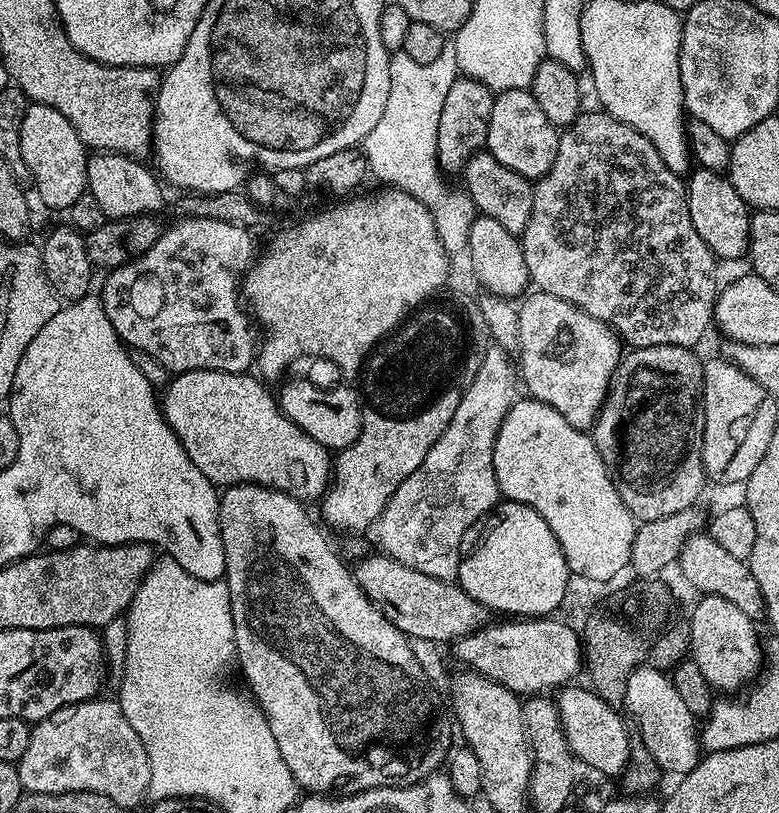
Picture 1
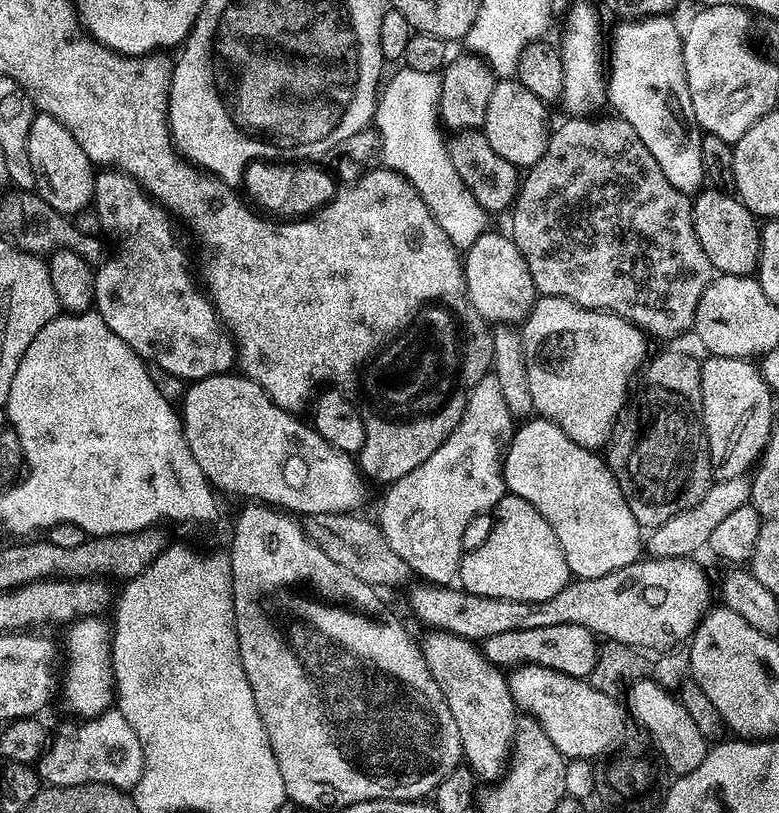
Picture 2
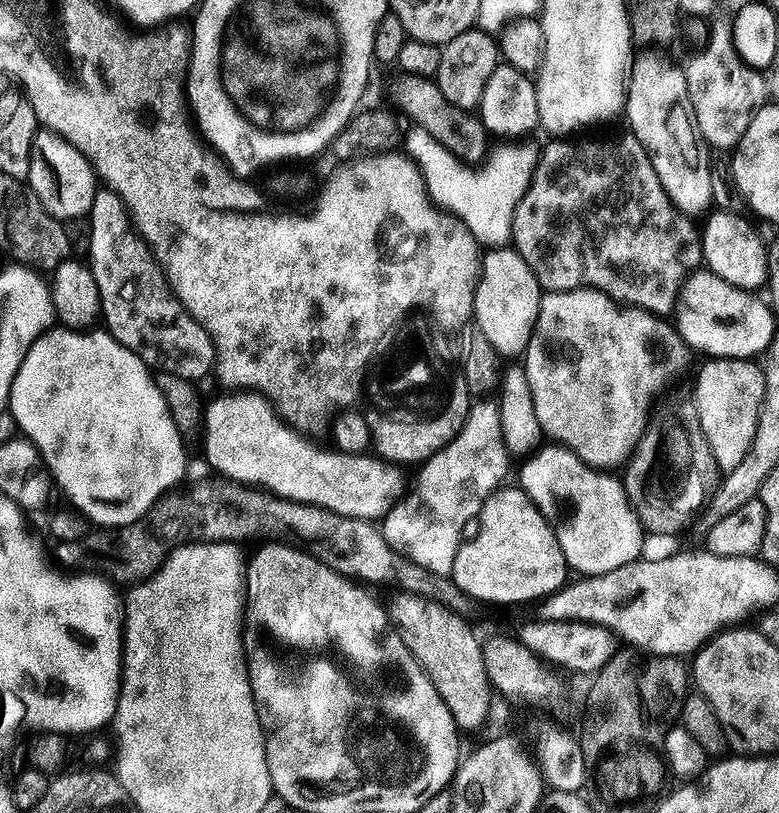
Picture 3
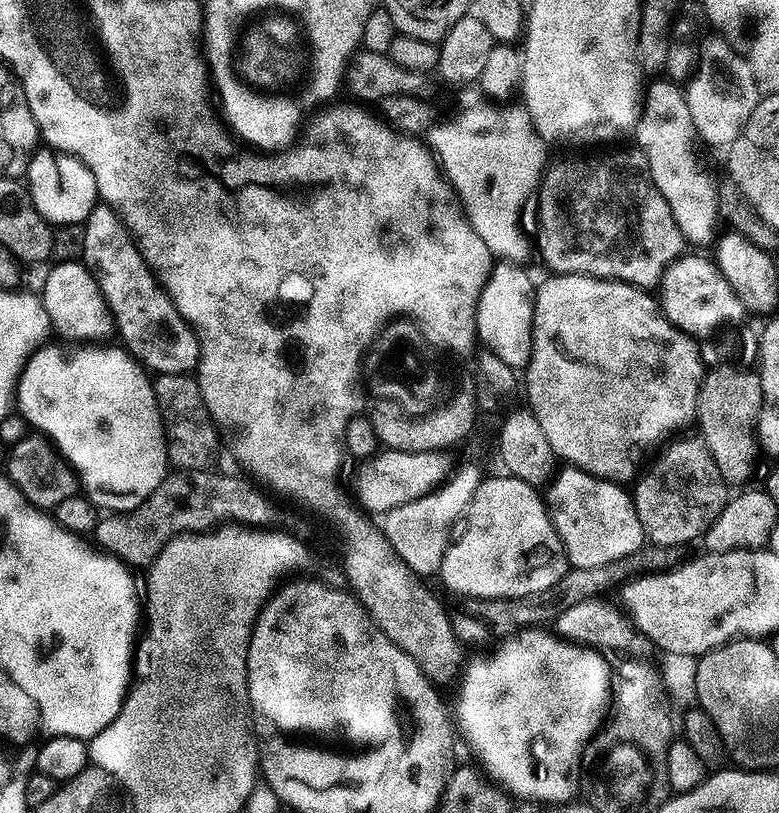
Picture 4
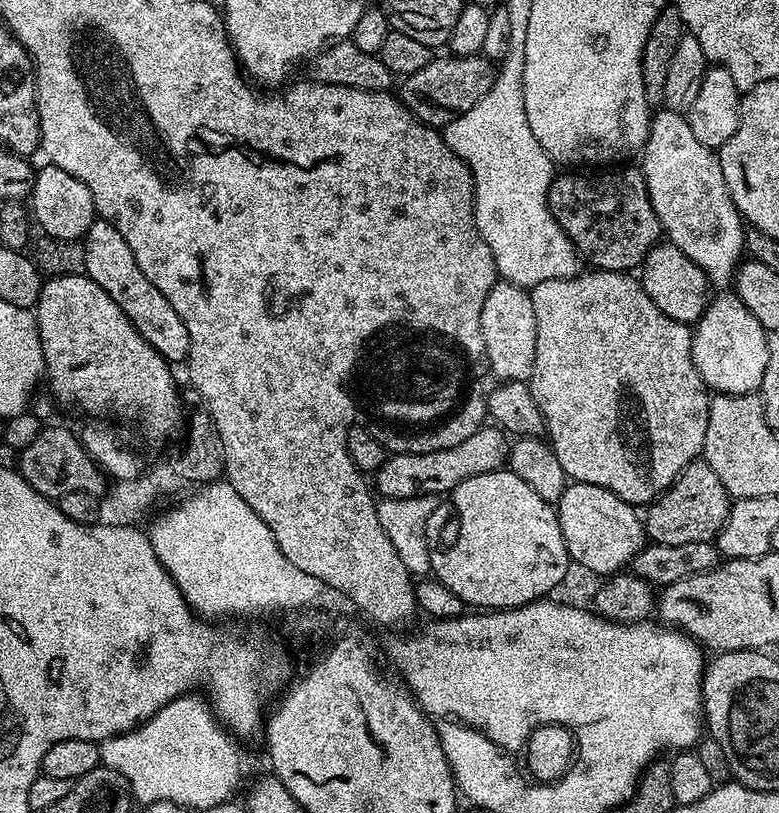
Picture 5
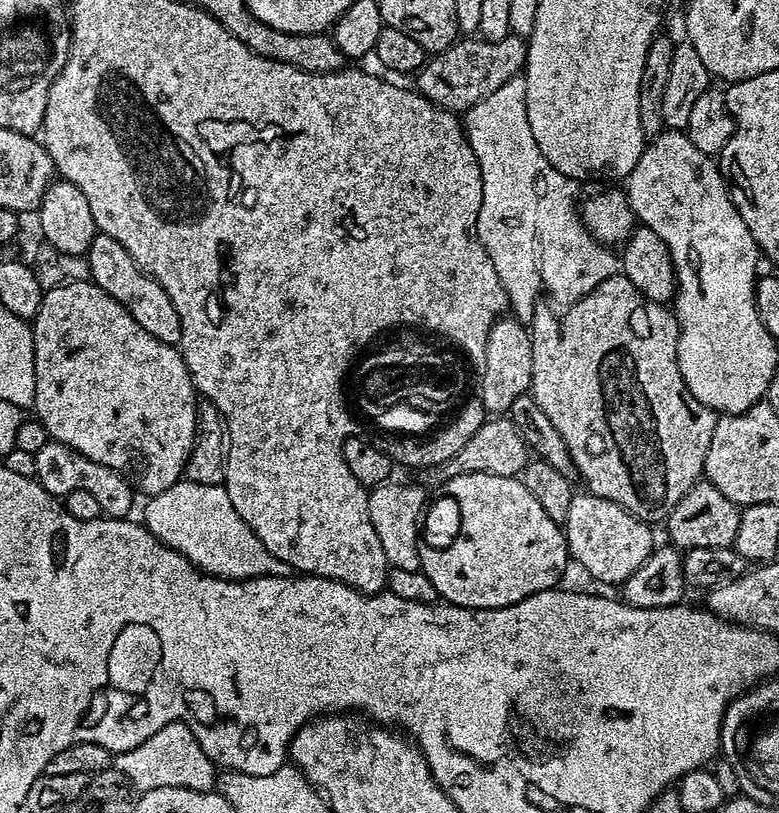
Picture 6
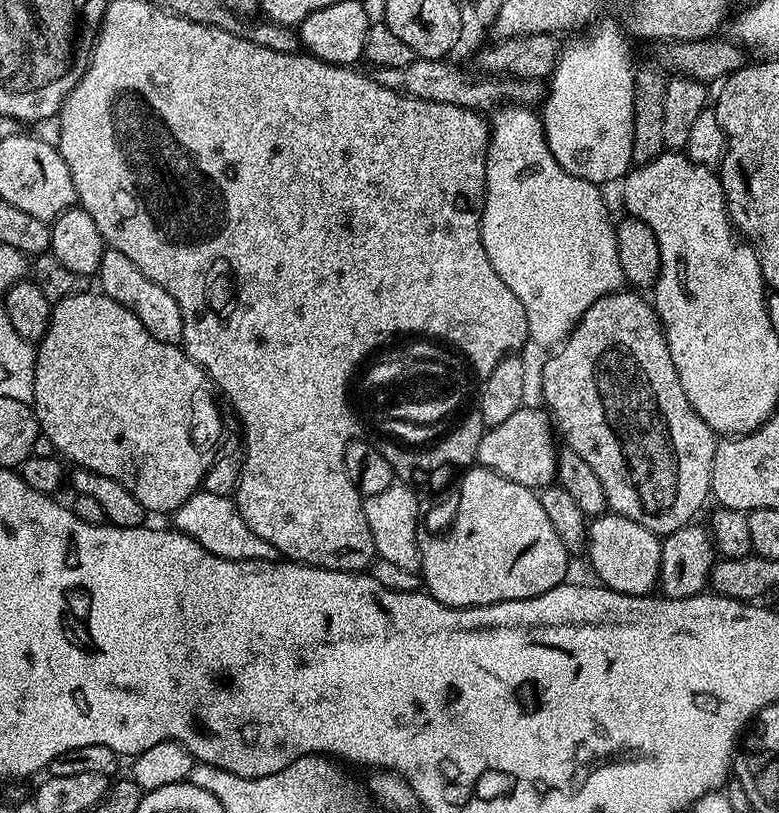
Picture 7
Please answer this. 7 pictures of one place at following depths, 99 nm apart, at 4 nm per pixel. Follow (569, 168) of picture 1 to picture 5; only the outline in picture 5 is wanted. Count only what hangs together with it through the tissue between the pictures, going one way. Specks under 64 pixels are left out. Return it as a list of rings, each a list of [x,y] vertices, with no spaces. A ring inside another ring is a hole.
[[[620,166],[615,170],[600,170],[597,176],[560,176],[557,175],[552,181],[550,190],[548,191],[548,209],[552,211],[553,218],[558,222],[558,226],[562,226],[562,230],[570,238],[570,242],[576,247],[577,252],[580,254],[581,261],[585,265],[591,266],[593,269],[602,272],[626,272],[631,273],[633,270],[639,269],[643,264],[646,254],[650,254],[650,250],[655,244],[661,243],[662,229],[658,218],[654,214],[652,209],[652,203],[650,202],[650,194],[648,193],[648,187],[646,186],[646,178],[643,171],[639,167],[628,168],[632,166]]]

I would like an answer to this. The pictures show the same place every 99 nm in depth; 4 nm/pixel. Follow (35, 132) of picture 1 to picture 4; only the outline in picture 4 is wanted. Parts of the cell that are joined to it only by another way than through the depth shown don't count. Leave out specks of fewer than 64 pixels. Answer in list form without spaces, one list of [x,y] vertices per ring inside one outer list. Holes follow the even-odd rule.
[[[47,146],[32,153],[26,173],[26,187],[38,214],[52,226],[83,225],[98,203],[94,174],[84,163]]]

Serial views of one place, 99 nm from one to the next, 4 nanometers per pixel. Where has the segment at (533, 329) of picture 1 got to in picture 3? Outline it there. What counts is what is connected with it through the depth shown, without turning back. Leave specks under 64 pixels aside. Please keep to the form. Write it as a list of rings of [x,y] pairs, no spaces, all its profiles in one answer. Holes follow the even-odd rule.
[[[575,288],[569,292],[544,292],[540,297],[540,309],[532,337],[522,357],[522,367],[526,370],[526,378],[530,382],[530,394],[534,398],[534,414],[538,414],[538,426],[549,441],[555,442],[561,448],[568,448],[579,460],[586,462],[591,468],[601,470],[616,470],[627,465],[629,456],[636,449],[636,443],[642,438],[644,429],[647,428],[650,413],[653,411],[652,399],[663,390],[667,384],[672,384],[688,368],[690,349],[680,337],[679,332],[671,323],[668,324],[663,315],[647,312],[644,308],[625,306],[611,300],[605,292],[596,288]]]

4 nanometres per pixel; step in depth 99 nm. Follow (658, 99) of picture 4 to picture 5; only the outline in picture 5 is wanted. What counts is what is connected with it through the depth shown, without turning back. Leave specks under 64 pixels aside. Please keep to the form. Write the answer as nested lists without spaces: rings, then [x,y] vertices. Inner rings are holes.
[[[667,110],[657,112],[660,113],[651,117],[648,141],[642,149],[642,171],[654,214],[663,235],[704,271],[709,285],[729,287],[745,255],[746,224],[726,186],[720,157],[694,138],[687,115]]]

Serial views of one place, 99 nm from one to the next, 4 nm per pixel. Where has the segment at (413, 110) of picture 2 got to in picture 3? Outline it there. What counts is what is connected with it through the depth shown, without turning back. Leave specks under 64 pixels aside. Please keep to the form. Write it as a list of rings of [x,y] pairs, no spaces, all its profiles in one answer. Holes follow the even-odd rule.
[[[416,126],[413,129],[406,136],[406,152],[420,165],[420,172],[424,175],[432,199],[445,212],[459,218],[481,245],[507,245],[512,238],[514,210],[532,184],[538,155],[537,145],[504,142],[501,148],[493,147],[479,166],[473,166],[459,160],[423,128]]]

